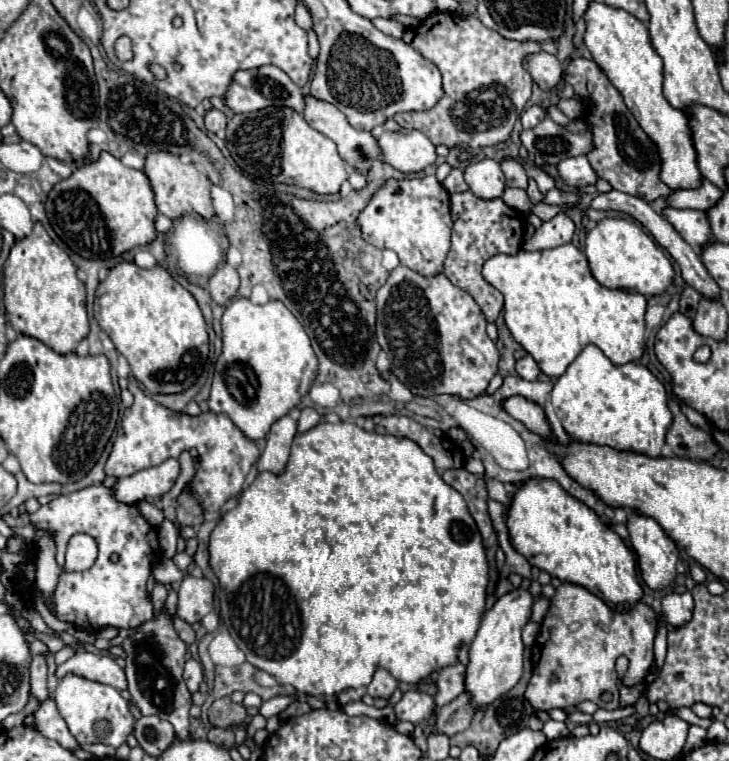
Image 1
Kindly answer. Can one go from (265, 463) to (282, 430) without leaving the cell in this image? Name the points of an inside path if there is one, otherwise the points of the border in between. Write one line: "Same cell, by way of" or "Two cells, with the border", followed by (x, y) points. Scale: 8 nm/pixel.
Same cell, by way of (270, 444)

